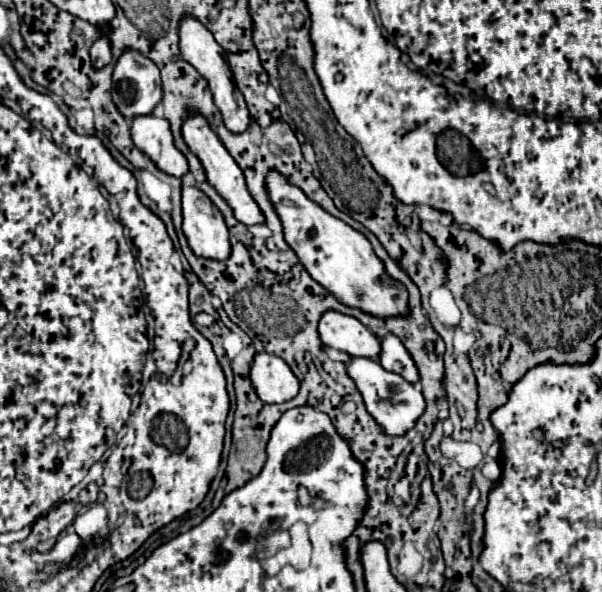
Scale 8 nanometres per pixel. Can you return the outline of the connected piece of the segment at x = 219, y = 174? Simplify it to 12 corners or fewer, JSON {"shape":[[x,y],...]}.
{"shape":[[189,115],[183,137],[207,181],[243,225],[265,225],[245,175],[205,117]]}

